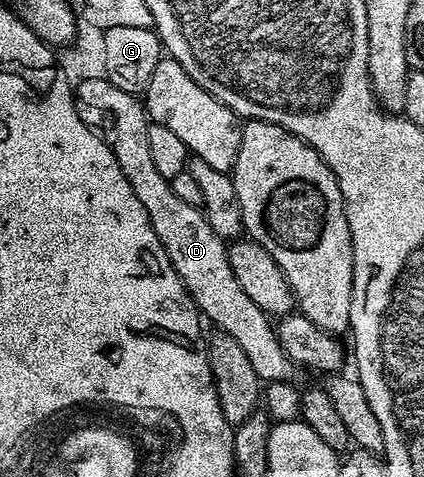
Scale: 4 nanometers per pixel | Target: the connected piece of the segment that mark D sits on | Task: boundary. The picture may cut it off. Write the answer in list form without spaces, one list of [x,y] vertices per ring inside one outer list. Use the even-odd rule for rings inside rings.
[[[105,77],[79,83],[76,99],[83,110],[92,109],[104,114],[106,123],[100,127],[101,132],[106,135],[112,133],[109,142],[112,153],[116,161],[120,161],[120,169],[124,169],[124,177],[128,177],[132,193],[136,193],[136,197],[140,197],[140,205],[148,209],[152,229],[156,229],[160,245],[164,245],[199,312],[207,320],[210,318],[217,330],[233,337],[240,349],[248,353],[248,361],[252,361],[252,369],[256,369],[259,380],[289,380],[292,364],[280,345],[275,324],[271,316],[262,311],[260,305],[256,305],[256,301],[244,293],[244,289],[240,289],[240,281],[236,281],[232,273],[227,244],[214,232],[212,225],[208,225],[202,208],[180,201],[180,197],[172,193],[170,180],[160,177],[160,172],[156,170],[148,146],[151,120],[146,114],[143,100],[132,93],[124,93],[124,89],[116,89],[116,85]]]

